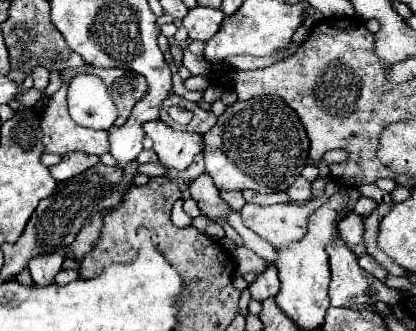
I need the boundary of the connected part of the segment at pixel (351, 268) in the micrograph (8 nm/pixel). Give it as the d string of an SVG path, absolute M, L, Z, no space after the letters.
M336 237L330 245L328 245L328 255L330 255L330 271L332 271L332 283L330 283L330 305L374 305L378 301L384 301L388 305L398 303L400 301L400 293L396 289L386 287L382 281L370 277L370 273L366 273L364 269L360 269L358 259L354 257L354 253L342 245L342 239Z

